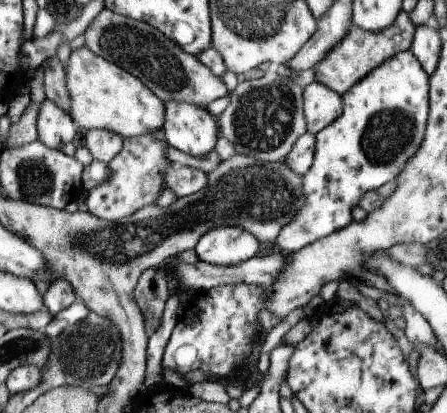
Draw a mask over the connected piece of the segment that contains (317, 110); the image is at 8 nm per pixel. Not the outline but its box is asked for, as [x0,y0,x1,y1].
[303,81,342,135]

